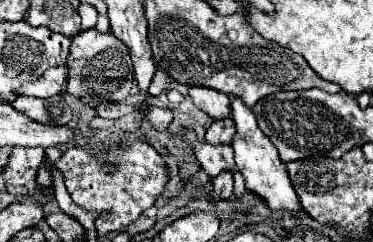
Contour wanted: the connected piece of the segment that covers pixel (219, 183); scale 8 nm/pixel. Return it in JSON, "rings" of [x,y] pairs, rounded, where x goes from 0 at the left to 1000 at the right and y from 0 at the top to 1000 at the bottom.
{"rings":[[[590,715],[579,740],[568,740],[574,764],[574,822],[611,822],[622,806],[622,715]]]}

